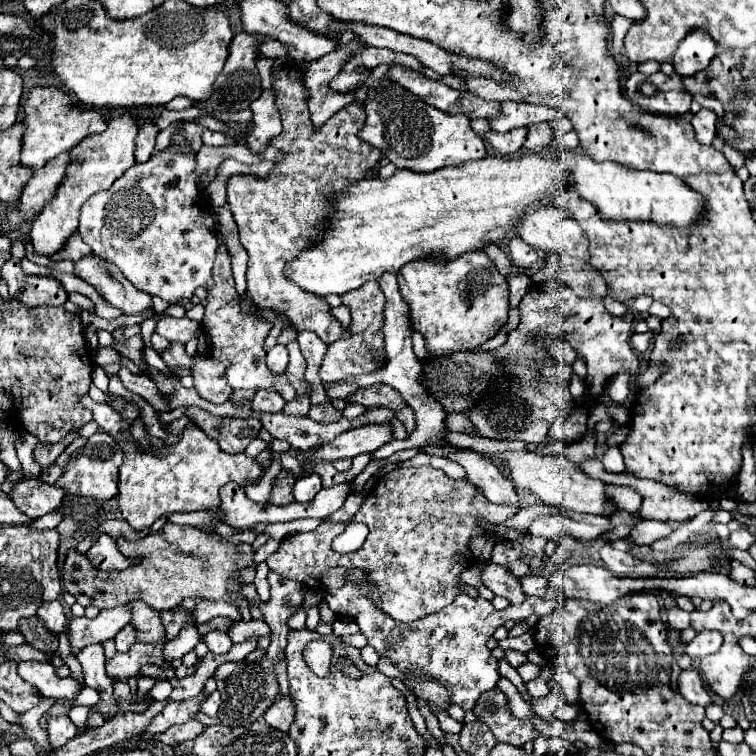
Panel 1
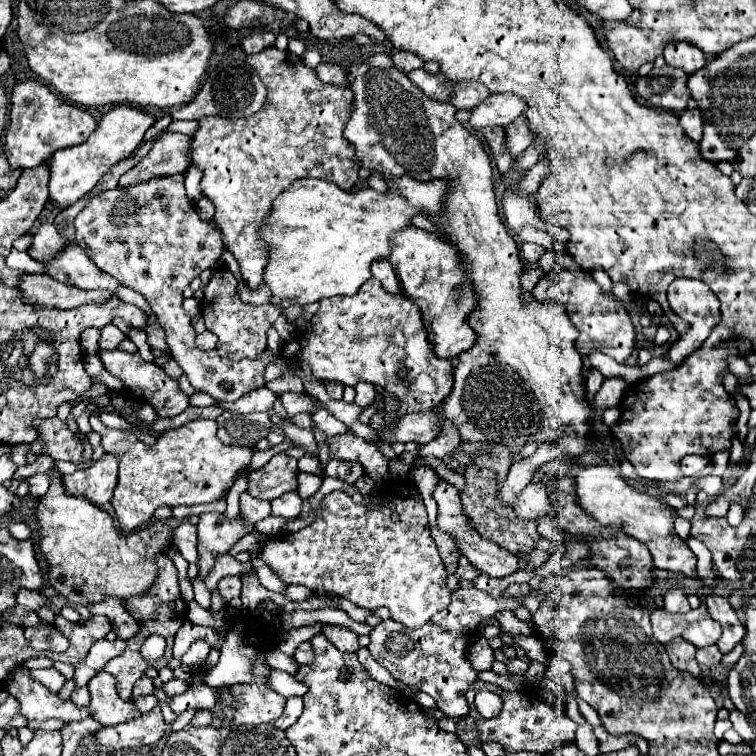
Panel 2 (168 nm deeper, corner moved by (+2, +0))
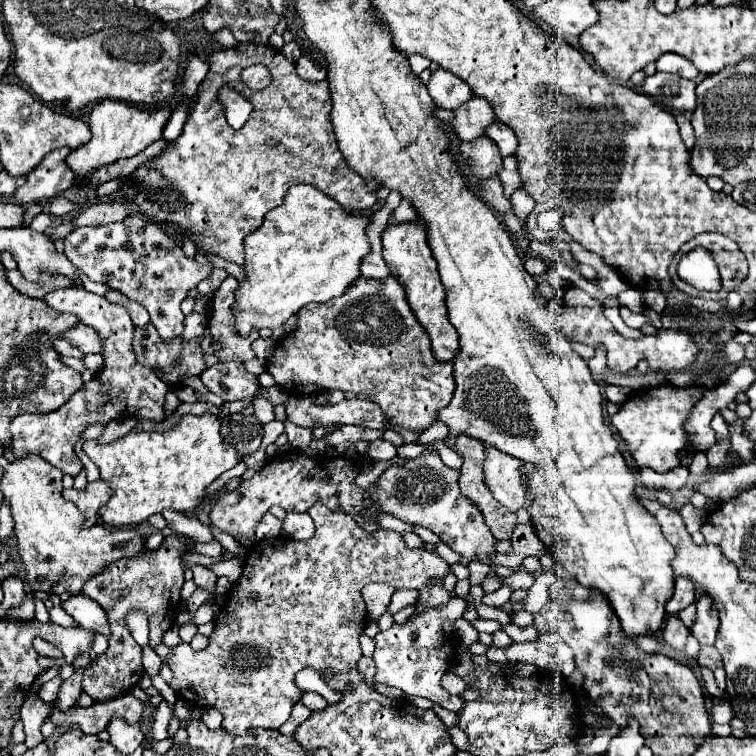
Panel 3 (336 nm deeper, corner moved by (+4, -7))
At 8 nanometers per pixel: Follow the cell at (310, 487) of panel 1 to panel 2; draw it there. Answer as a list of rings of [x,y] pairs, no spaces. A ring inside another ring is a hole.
[[[288,492],[276,500],[272,500],[272,516],[280,516],[280,518],[286,518],[286,520],[292,520],[296,516],[300,516],[302,512],[302,500],[296,494]]]

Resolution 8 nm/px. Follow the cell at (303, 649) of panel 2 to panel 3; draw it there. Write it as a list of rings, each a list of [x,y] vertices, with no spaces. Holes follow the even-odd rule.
[[[316,503],[310,507],[308,511],[314,519],[314,525],[316,525],[316,533],[312,539],[308,541],[294,541],[294,539],[286,539],[286,537],[276,537],[276,539],[270,539],[270,541],[256,541],[254,545],[248,547],[248,557],[244,561],[244,573],[242,577],[238,579],[238,585],[236,585],[236,591],[232,589],[228,593],[228,603],[224,605],[224,609],[220,611],[218,619],[216,619],[216,627],[214,627],[214,633],[210,635],[210,645],[204,649],[204,651],[194,651],[188,643],[180,643],[178,647],[172,649],[172,659],[168,661],[168,667],[174,671],[174,679],[172,679],[172,689],[176,691],[178,697],[184,697],[186,701],[194,701],[198,707],[216,707],[222,715],[224,715],[224,721],[222,721],[222,727],[230,733],[230,735],[242,735],[246,733],[248,729],[256,729],[256,727],[262,727],[262,729],[278,729],[288,717],[291,715],[292,707],[296,704],[302,693],[302,690],[298,689],[294,685],[294,675],[296,671],[304,669],[304,667],[314,667],[316,671],[324,671],[324,669],[332,669],[332,671],[344,671],[344,669],[352,669],[356,667],[356,663],[360,661],[362,657],[362,651],[360,651],[360,635],[362,635],[362,629],[364,629],[364,621],[366,621],[366,603],[362,599],[362,587],[368,585],[368,583],[386,583],[390,587],[396,587],[396,589],[418,589],[420,591],[420,597],[416,601],[416,607],[414,607],[414,613],[408,617],[408,619],[414,619],[418,613],[424,613],[426,609],[434,609],[434,607],[442,607],[442,605],[448,605],[450,601],[450,593],[444,589],[442,585],[442,577],[450,571],[450,565],[444,563],[440,559],[438,553],[434,551],[428,551],[424,547],[418,547],[418,549],[410,549],[406,547],[406,543],[402,541],[402,535],[396,533],[396,531],[386,531],[386,529],[378,529],[374,533],[368,533],[368,531],[362,531],[356,521],[348,515],[348,513],[334,513],[332,509],[326,509],[322,503]],[[250,593],[256,593],[258,595],[258,601],[252,601],[250,599]],[[322,617],[338,617],[334,619],[328,627],[326,619]],[[342,617],[342,619],[340,619]]]

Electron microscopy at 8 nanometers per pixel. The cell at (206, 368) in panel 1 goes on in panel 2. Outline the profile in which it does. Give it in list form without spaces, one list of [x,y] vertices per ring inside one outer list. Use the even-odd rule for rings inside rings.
[[[180,174],[156,178],[156,182],[130,186],[128,190],[114,188],[94,196],[76,216],[74,224],[74,242],[84,250],[90,262],[146,298],[166,334],[172,358],[180,364],[196,390],[210,394],[218,402],[236,402],[246,392],[266,384],[264,370],[274,362],[272,350],[264,350],[260,358],[254,360],[244,358],[234,362],[218,356],[216,350],[200,352],[194,344],[196,332],[192,324],[188,324],[188,314],[182,308],[182,292],[206,268],[216,264],[224,244],[212,222],[202,222],[196,206],[186,198],[184,178]]]

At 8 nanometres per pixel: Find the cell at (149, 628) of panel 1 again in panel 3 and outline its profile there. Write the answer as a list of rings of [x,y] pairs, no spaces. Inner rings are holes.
[[[76,595],[76,597],[70,597],[66,603],[62,603],[62,607],[70,617],[74,617],[80,623],[80,627],[92,629],[106,637],[110,635],[108,617],[94,599],[86,597],[86,595]]]

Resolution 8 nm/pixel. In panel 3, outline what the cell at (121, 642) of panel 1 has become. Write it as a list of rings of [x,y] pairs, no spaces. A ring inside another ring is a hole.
[[[90,665],[78,667],[78,669],[74,671],[74,675],[62,683],[60,693],[58,693],[58,699],[56,699],[56,707],[58,707],[60,711],[70,709],[70,707],[76,705],[76,701],[78,701],[78,697],[80,697],[80,693],[82,693],[82,673],[86,673],[88,667],[90,667]]]

